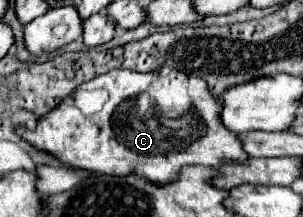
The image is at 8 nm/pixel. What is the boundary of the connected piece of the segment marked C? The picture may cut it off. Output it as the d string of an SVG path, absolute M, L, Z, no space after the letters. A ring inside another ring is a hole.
M161 67L153 73L137 73L131 69L113 69L105 75L99 75L85 83L87 89L105 89L109 93L109 101L95 115L83 115L71 97L67 97L57 109L47 113L35 131L19 129L19 135L33 143L39 149L49 151L59 157L63 163L89 169L101 175L139 175L153 183L173 183L179 177L181 167L185 165L207 165L219 167L221 163L247 163L249 155L245 153L241 139L237 133L229 131L221 123L221 101L209 93L207 83L199 77L185 75L181 71ZM169 113L177 113L173 119Z

